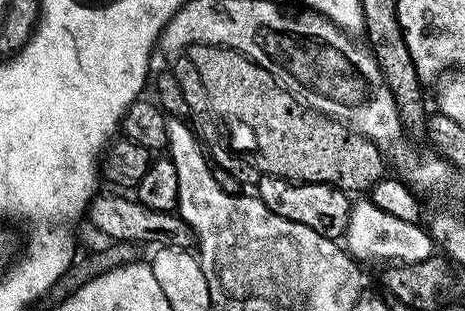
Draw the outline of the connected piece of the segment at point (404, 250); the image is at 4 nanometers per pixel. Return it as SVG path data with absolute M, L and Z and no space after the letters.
M369 198L358 200L352 205L349 224L343 244L356 261L381 260L380 262L419 263L432 257L435 242L430 233L418 223L401 220L391 213L382 212Z

